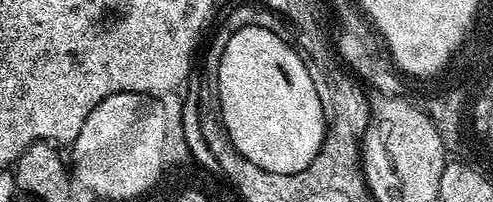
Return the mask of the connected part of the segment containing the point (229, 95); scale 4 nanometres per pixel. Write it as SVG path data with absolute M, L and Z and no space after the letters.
M252 25L229 37L217 64L217 98L227 139L240 155L253 161L253 165L278 175L296 175L306 169L313 157L317 157L325 134L319 89L313 85L313 77L309 77L309 69L305 69L298 50L289 44L269 29Z

